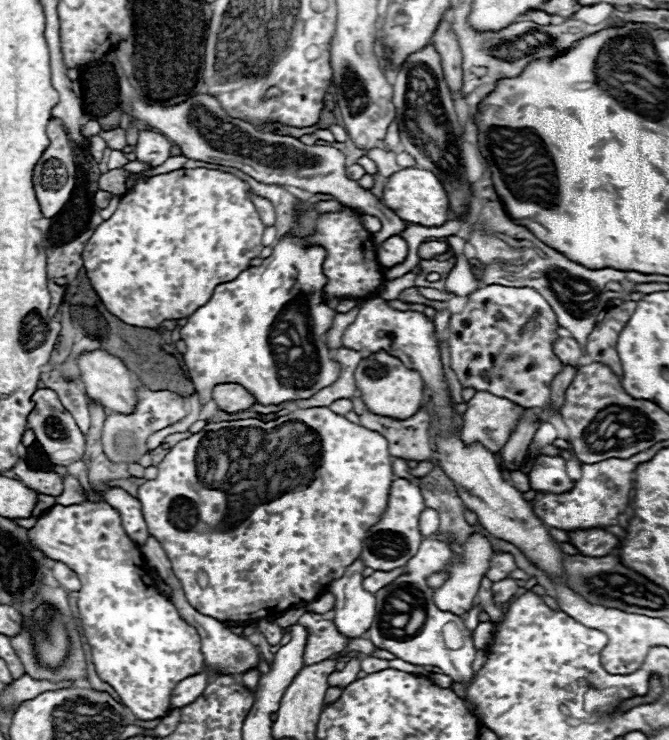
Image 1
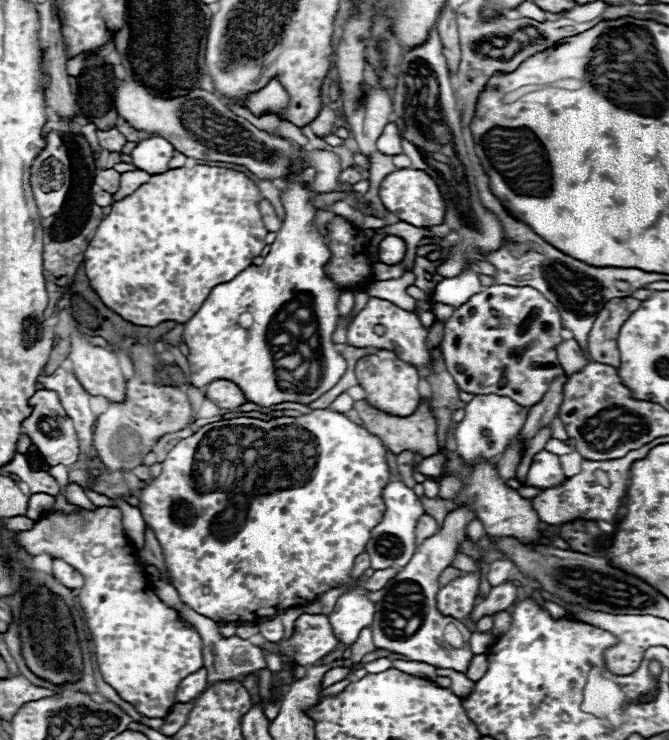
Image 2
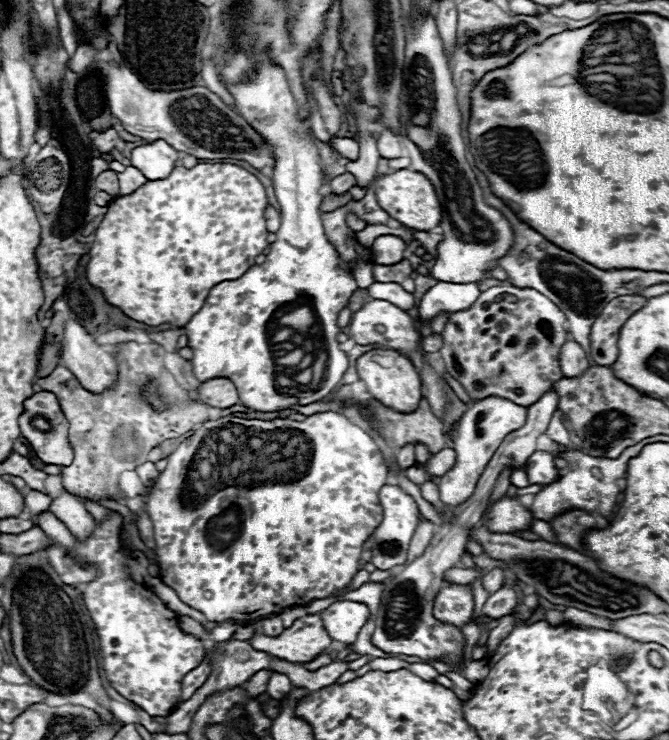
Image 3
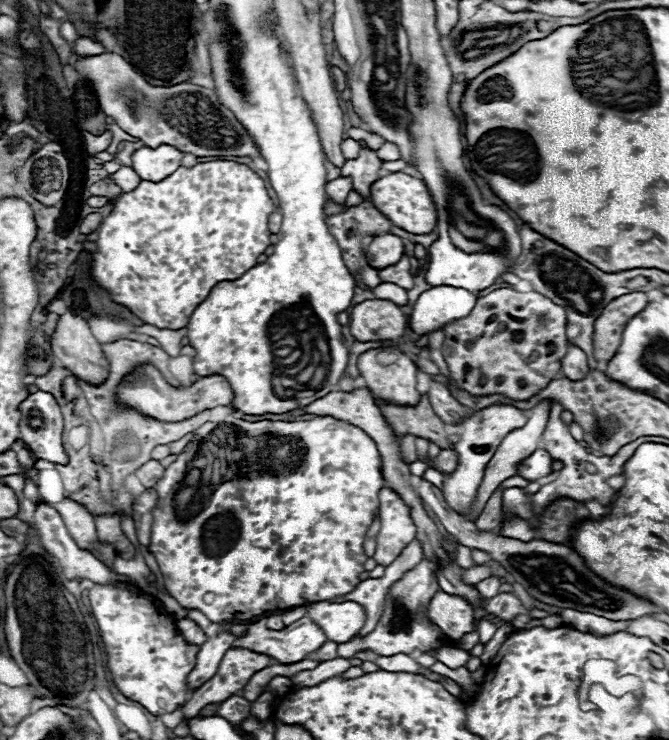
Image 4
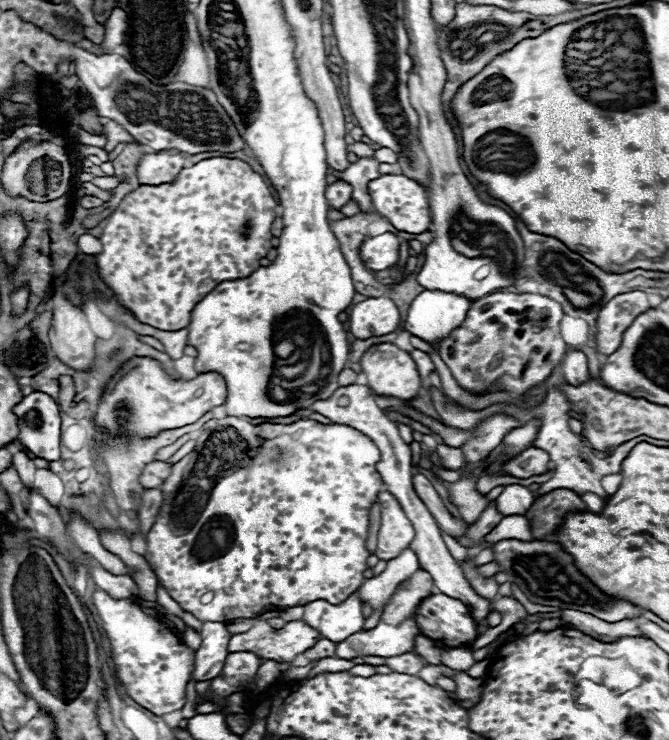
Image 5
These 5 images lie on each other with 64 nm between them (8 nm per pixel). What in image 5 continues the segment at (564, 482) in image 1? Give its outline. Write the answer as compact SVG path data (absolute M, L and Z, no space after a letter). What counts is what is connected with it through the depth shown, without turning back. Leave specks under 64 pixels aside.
M528 448L524 450L520 456L516 456L514 460L510 460L506 464L506 470L510 472L510 476L516 478L530 478L530 476L540 476L548 472L548 454L540 448Z

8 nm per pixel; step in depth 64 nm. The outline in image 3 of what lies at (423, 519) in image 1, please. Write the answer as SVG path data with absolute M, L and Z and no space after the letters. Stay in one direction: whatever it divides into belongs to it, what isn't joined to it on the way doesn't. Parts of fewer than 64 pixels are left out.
M426 518L420 520L420 524L418 524L418 528L416 528L416 532L414 532L410 550L408 550L408 560L406 560L406 564L410 564L416 556L420 556L420 554L424 552L424 548L428 546L430 538L432 538L436 532L438 532L438 526L436 526L436 524L432 524L432 522L426 520Z

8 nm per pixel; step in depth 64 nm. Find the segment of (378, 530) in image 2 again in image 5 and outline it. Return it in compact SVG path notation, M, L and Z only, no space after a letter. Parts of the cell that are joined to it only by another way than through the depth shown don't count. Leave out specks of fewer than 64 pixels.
M388 490L378 494L378 502L382 508L382 524L378 530L376 556L388 562L396 558L406 546L410 546L414 538L414 526L406 518L400 502Z

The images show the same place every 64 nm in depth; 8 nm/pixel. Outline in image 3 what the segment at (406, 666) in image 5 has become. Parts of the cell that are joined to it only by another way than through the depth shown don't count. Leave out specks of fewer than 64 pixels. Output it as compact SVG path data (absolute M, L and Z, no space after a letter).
M374 658L368 664L372 670L382 670L382 672L392 672L392 670L400 670L400 668L408 666L408 662L404 662L400 658Z

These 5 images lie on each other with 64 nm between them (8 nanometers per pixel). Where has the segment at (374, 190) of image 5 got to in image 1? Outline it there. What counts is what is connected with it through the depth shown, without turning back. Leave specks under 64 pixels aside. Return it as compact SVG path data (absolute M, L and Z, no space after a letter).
M402 168L396 174L392 174L386 182L382 200L402 220L408 220L412 224L440 226L450 218L450 204L448 204L448 194L444 192L444 186L440 184L438 176L434 176L432 172L422 170L422 168Z

